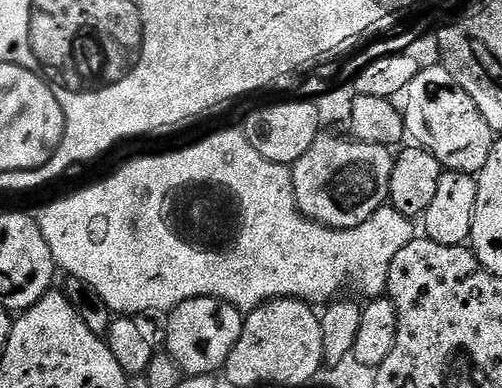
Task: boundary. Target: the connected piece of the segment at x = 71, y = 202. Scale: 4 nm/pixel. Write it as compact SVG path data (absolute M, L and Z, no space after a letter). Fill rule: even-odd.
M237 130L237 132L217 132L214 136L209 136L185 147L182 152L171 153L170 156L145 156L142 160L133 160L130 164L123 165L114 176L109 176L106 180L101 180L98 184L93 184L90 188L85 188L82 192L67 197L66 200L57 200L54 204L47 205L42 210L41 216L39 215L39 223L43 230L43 238L47 238L47 246L51 246L54 265L60 271L62 268L66 277L81 279L91 286L103 298L113 314L124 314L129 318L140 317L140 312L168 314L174 308L178 308L184 300L194 300L200 296L210 296L216 300L222 300L225 304L238 308L242 314L253 312L269 300L303 300L310 306L317 306L320 300L329 302L340 297L344 293L341 291L348 284L355 291L362 292L365 298L381 298L386 295L389 287L389 271L391 270L391 262L395 262L395 254L399 254L399 250L403 250L403 246L407 246L407 242L415 239L415 232L413 232L414 221L408 216L399 214L399 210L395 210L391 206L375 210L375 214L371 214L371 218L367 218L367 222L363 222L354 228L327 228L323 224L318 224L316 220L306 220L305 215L297 208L292 171L286 165L276 164L267 158L263 158L263 154L259 154L259 150L255 150L255 146L251 146L251 142L245 137L244 131L241 130ZM189 180L226 181L229 187L232 188L232 193L241 196L241 204L245 204L245 232L241 232L241 242L238 244L238 248L222 255L207 254L206 250L185 247L185 244L178 243L175 234L170 234L161 214L163 194L175 190L176 187L182 185L182 181Z

